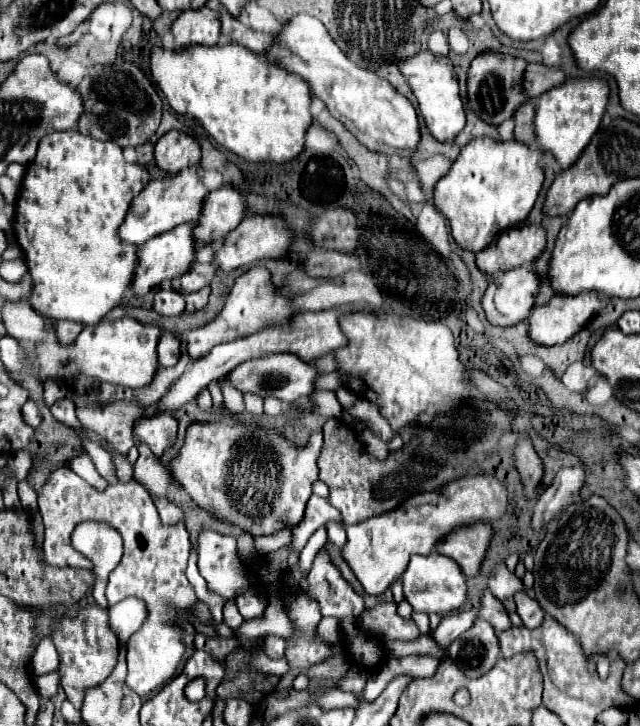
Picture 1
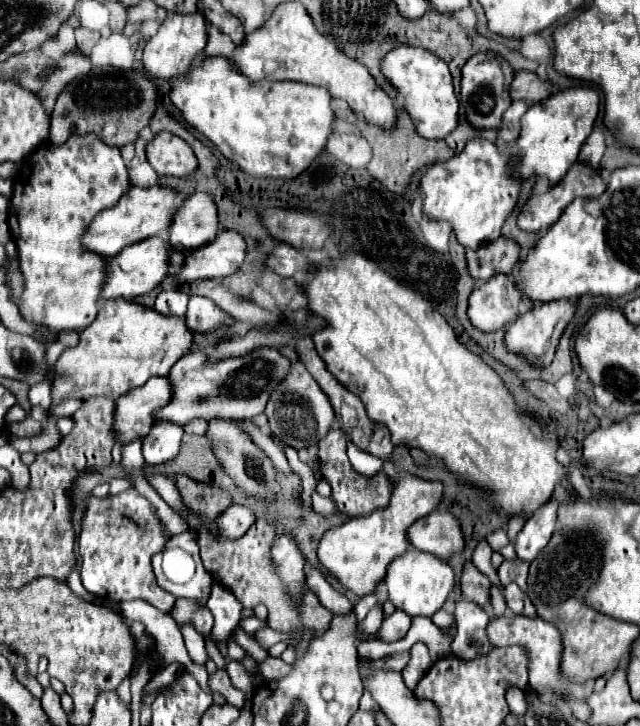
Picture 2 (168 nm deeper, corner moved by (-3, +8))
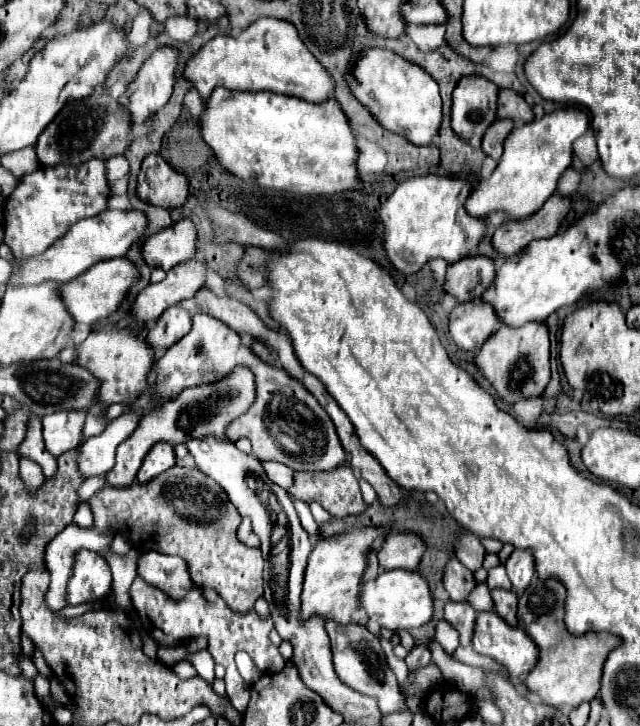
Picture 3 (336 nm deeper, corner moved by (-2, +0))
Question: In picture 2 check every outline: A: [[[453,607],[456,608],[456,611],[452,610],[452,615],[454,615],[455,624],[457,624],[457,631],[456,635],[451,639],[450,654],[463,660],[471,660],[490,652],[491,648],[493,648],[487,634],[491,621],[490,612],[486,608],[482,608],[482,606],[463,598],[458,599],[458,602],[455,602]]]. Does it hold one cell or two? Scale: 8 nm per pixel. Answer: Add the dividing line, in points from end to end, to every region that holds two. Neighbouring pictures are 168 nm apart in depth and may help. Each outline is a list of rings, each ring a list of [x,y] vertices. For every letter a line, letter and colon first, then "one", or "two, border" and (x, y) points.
A: one

